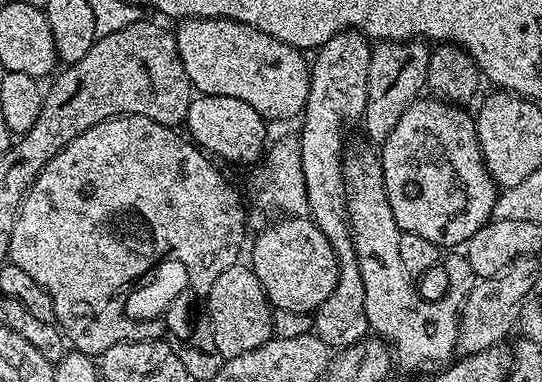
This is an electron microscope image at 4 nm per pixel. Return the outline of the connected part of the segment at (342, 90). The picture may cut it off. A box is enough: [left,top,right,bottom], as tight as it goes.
[298,30,372,349]

